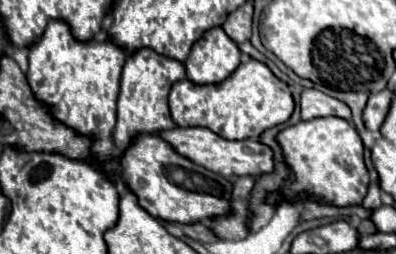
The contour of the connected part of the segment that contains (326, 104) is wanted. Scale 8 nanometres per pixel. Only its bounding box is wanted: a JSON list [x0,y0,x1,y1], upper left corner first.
[300,89,350,121]

